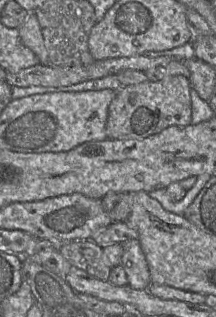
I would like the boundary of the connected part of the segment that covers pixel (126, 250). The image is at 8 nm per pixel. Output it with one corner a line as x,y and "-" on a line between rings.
138,239
123,243
121,264
126,271
131,288
148,290
151,285
150,270

